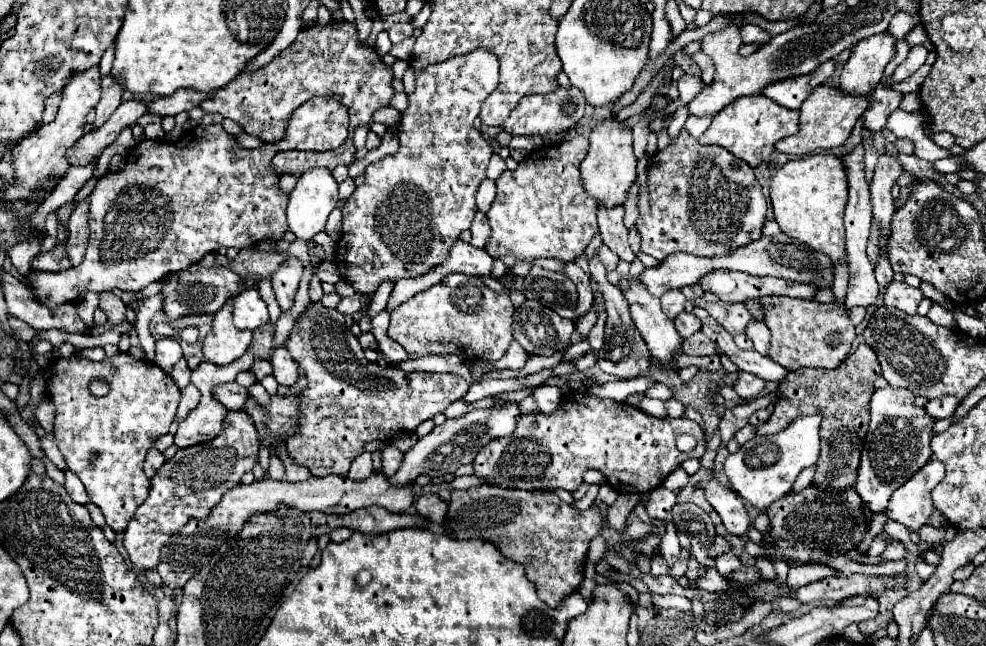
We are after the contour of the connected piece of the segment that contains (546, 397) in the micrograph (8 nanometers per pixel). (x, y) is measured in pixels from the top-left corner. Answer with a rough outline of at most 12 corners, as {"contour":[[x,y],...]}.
{"contour":[[536,387],[530,395],[542,413],[558,411],[560,387]]}

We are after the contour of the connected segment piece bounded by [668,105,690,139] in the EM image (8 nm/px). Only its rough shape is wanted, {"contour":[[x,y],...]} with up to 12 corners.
{"contour":[[686,105],[674,111],[668,125],[670,139],[678,137],[688,115]]}

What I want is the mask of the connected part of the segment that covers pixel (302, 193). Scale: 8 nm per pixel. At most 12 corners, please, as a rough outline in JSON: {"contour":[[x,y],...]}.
{"contour":[[324,167],[298,177],[288,201],[290,231],[310,241],[338,203]]}

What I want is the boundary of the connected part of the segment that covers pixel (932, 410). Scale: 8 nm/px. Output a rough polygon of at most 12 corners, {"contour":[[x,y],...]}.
{"contour":[[938,397],[928,401],[930,417],[946,419],[954,415],[960,401],[954,397]]}

